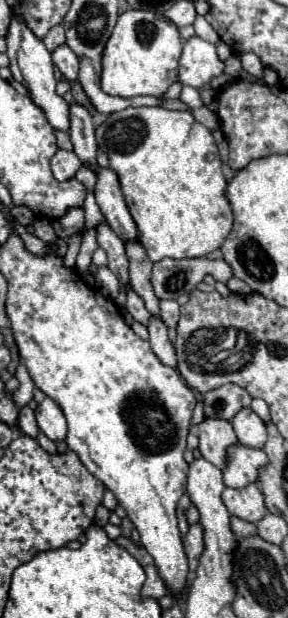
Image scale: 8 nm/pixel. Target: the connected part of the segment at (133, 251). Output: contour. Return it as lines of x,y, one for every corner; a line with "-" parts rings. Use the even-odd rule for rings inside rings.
127,241
125,251
127,251
127,259
129,259
131,287
137,291
137,295
141,295
149,313
157,315
159,313
159,299
155,299
153,289
151,289
151,281
149,281
153,261
147,257
147,253
143,251
139,241

